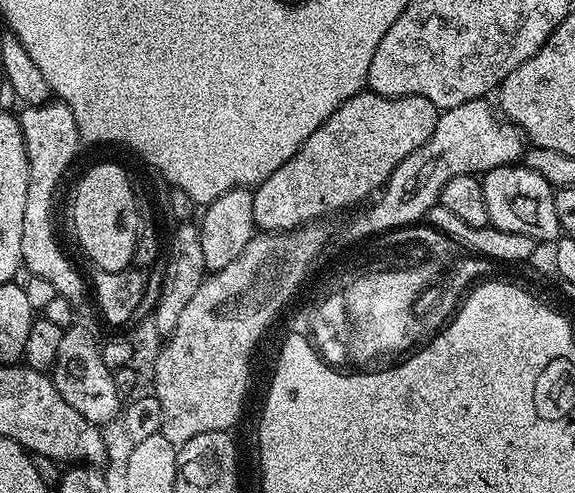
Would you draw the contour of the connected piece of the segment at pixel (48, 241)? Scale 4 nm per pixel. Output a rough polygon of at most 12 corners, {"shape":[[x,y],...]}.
{"shape":[[58,99],[18,114],[29,159],[22,268],[79,303],[55,238],[55,188],[81,148]]}

